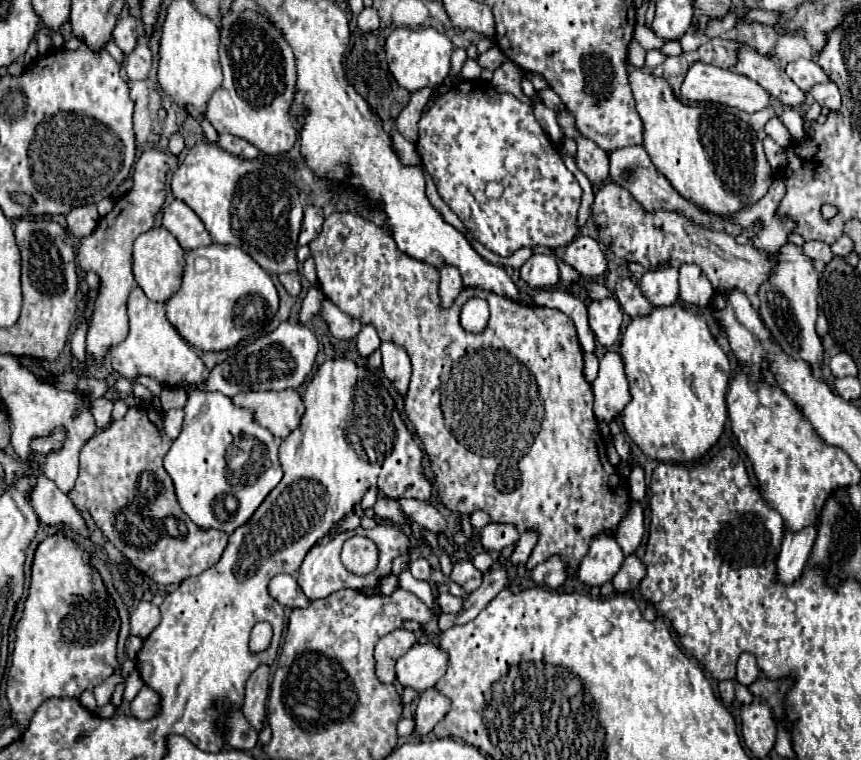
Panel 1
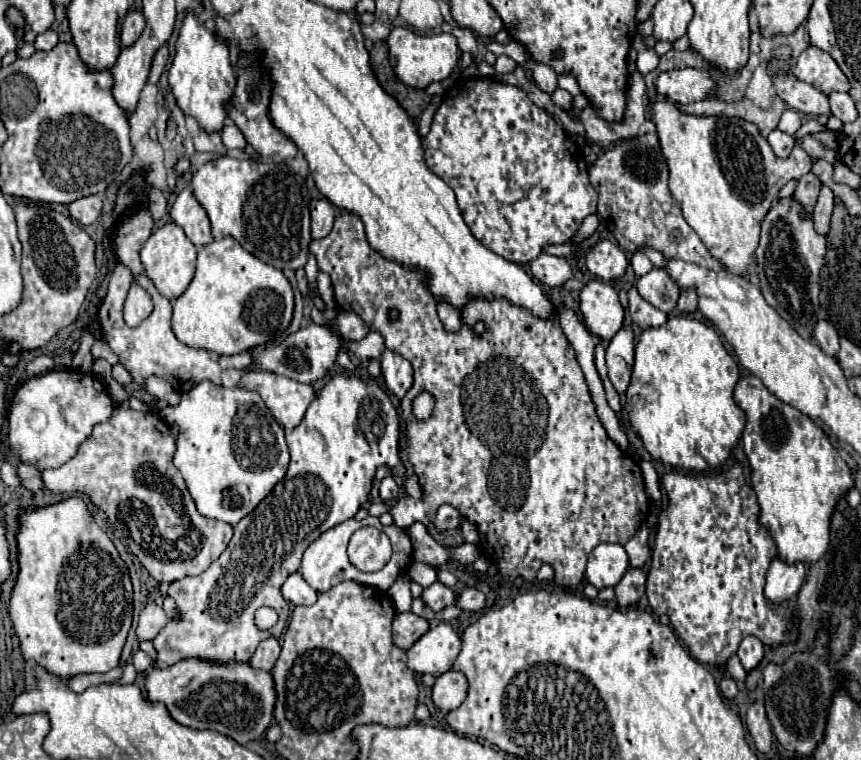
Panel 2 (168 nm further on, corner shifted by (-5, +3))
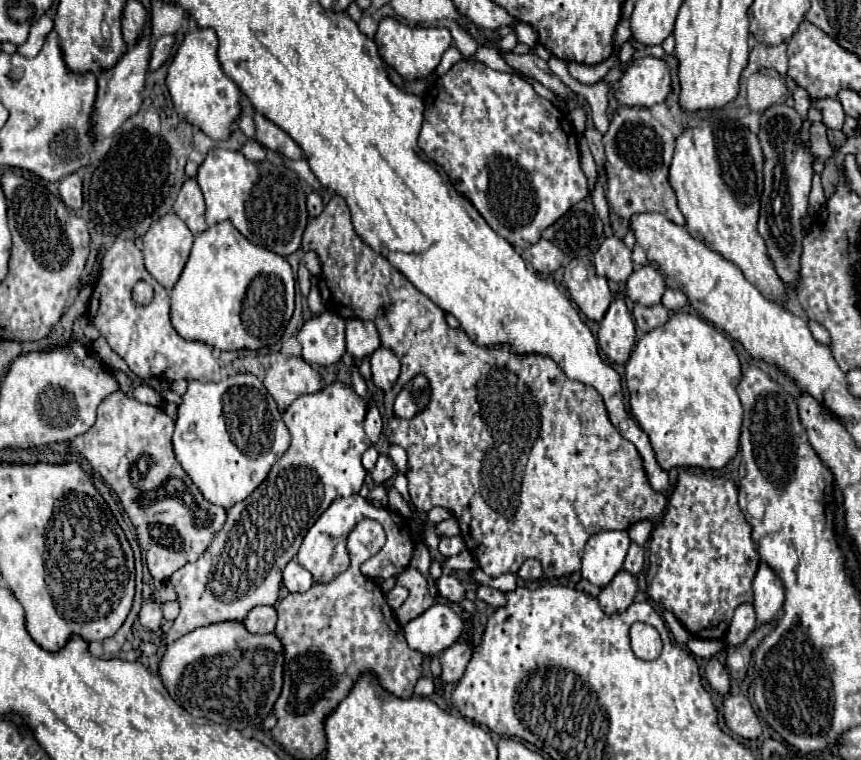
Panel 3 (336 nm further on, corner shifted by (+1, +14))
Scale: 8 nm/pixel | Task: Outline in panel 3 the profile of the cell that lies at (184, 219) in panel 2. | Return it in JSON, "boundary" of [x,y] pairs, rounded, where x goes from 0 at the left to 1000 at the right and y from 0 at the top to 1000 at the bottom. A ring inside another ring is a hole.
{"boundary":[[[215,237],[206,261],[203,261],[203,268],[201,268],[201,279],[220,297],[220,303],[224,308],[233,308],[240,295],[236,297],[238,292],[238,266],[236,266],[236,255],[229,245],[226,237]]]}

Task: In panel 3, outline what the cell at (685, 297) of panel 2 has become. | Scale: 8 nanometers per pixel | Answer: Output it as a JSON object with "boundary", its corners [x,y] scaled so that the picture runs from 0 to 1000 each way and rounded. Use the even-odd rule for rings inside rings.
{"boundary":[[[775,379],[772,387],[770,387],[770,395],[768,395],[777,408],[786,411],[791,408],[793,403],[798,403],[798,389],[793,382],[782,382],[782,379]]]}

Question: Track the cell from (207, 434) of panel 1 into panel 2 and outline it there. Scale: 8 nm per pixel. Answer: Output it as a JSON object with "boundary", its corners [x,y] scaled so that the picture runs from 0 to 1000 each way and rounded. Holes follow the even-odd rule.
{"boundary":[[[236,501],[233,507],[226,507],[220,517],[215,517],[208,533],[192,536],[185,545],[194,558],[208,562],[201,609],[210,620],[233,678],[261,686],[273,693],[278,683],[289,678],[303,662],[303,657],[308,657],[315,643],[331,628],[336,612],[336,591],[331,583],[331,572],[326,559],[319,554],[317,543],[308,536],[301,517],[278,509],[261,512],[247,507],[245,501]]]}

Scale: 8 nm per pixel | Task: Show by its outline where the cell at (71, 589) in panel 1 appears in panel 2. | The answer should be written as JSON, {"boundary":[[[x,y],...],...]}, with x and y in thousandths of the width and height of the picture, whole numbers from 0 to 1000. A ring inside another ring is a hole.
{"boundary":[[[85,651],[62,664],[29,670],[22,678],[22,699],[17,709],[22,757],[13,780],[10,809],[24,843],[27,867],[52,875],[52,880],[75,893],[94,886],[122,886],[136,878],[154,812],[154,772],[145,738],[138,733],[138,725],[124,701],[108,683],[101,662]]]}

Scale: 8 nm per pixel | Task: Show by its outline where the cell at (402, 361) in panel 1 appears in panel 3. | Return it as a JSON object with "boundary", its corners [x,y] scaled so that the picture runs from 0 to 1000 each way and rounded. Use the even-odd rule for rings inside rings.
{"boundary":[[[443,455],[431,468],[431,487],[433,487],[436,508],[449,516],[456,511],[456,505],[463,497],[463,487],[466,487],[463,468],[456,461],[449,461],[447,455]]]}

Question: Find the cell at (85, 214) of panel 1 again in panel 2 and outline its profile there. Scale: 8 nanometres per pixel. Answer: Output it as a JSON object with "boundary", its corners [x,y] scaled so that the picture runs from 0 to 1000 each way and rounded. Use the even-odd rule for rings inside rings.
{"boundary":[[[103,257],[80,267],[80,280],[82,280],[82,288],[92,291],[94,296],[106,296],[115,288],[117,272],[120,272],[117,262],[113,257]]]}

